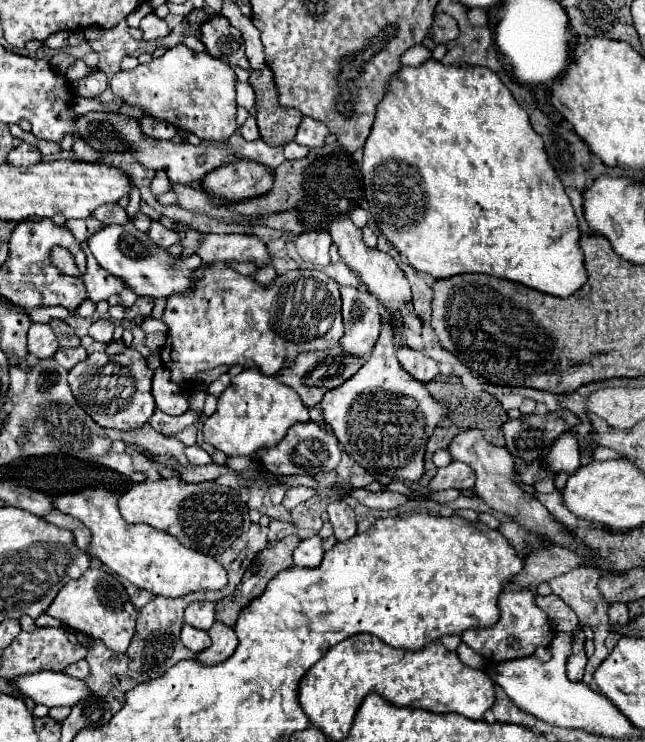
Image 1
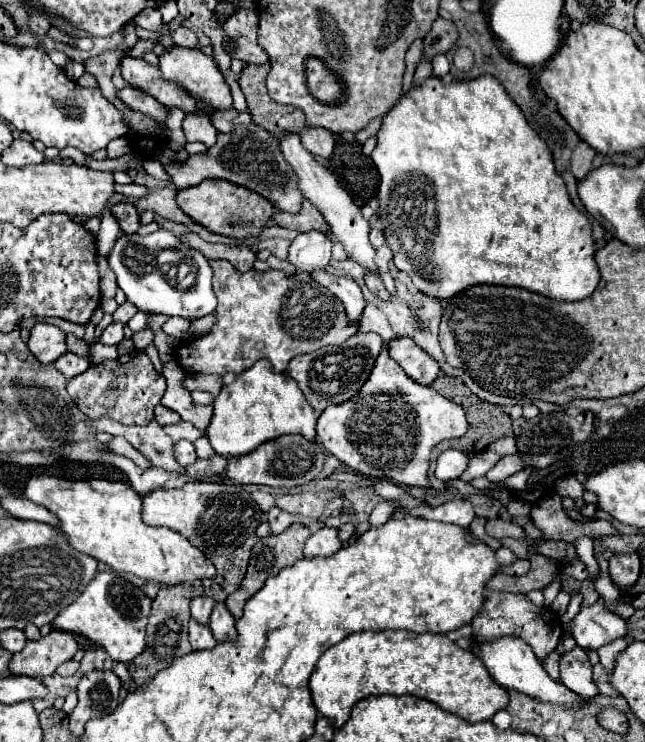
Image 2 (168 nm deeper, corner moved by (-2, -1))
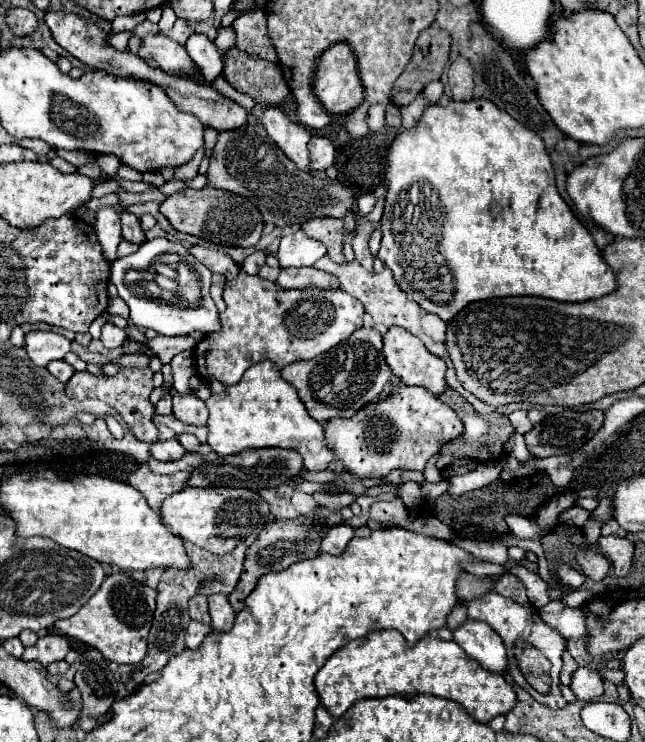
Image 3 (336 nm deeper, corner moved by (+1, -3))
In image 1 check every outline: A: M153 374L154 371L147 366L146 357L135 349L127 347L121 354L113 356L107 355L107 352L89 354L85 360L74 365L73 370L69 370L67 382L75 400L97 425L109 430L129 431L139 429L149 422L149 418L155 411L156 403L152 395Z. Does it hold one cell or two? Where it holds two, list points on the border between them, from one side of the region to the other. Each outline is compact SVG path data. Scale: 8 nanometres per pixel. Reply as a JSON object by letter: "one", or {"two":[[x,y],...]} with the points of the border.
{"A":"one"}

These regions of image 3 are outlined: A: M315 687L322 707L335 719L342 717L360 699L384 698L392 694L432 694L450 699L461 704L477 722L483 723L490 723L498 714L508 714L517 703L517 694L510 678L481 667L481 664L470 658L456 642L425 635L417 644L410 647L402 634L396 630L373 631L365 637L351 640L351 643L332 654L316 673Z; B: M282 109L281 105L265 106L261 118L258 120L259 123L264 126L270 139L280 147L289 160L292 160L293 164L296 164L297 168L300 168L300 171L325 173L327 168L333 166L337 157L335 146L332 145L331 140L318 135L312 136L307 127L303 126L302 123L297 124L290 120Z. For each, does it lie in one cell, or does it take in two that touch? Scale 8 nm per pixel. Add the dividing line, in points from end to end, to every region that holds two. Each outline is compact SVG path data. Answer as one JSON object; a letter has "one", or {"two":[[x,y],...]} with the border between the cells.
{"A":"one","B":{"two":[[313,136],[307,144],[308,169],[310,171]]}}

